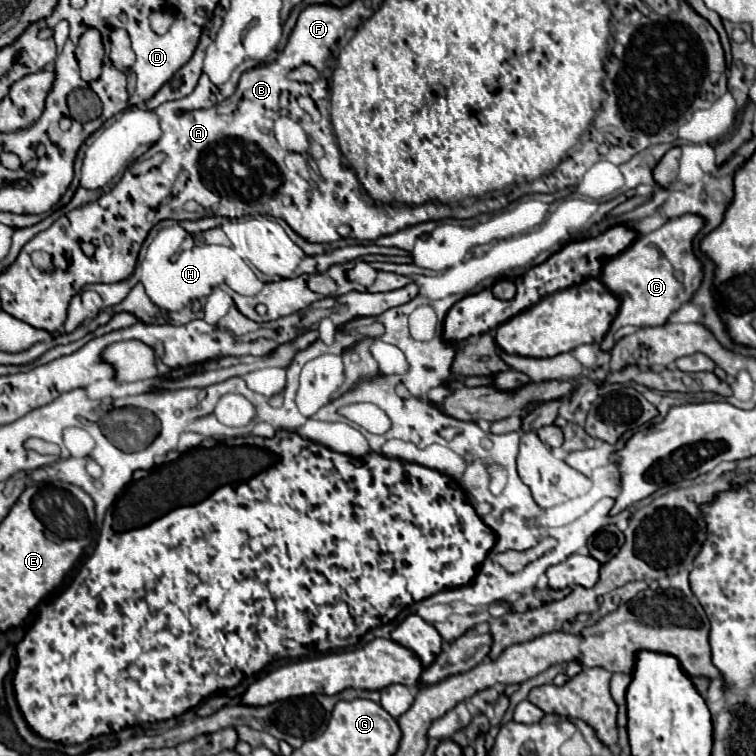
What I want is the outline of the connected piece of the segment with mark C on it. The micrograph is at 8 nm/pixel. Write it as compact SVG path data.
M682 215L678 219L670 219L660 229L640 235L626 251L622 251L622 255L618 255L618 259L610 259L610 263L602 267L600 281L606 283L606 287L622 301L610 333L600 344L603 351L609 352L613 348L612 333L618 327L664 325L674 311L694 297L702 285L704 269L692 251L692 241L702 227L704 219L700 215Z

